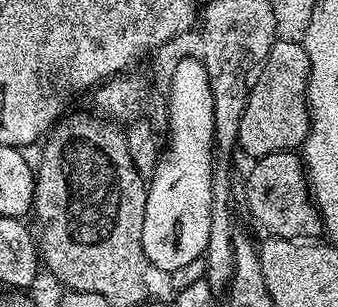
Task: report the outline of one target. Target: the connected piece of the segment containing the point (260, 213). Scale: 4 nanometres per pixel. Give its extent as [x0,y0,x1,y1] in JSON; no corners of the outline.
[244,151,322,241]

